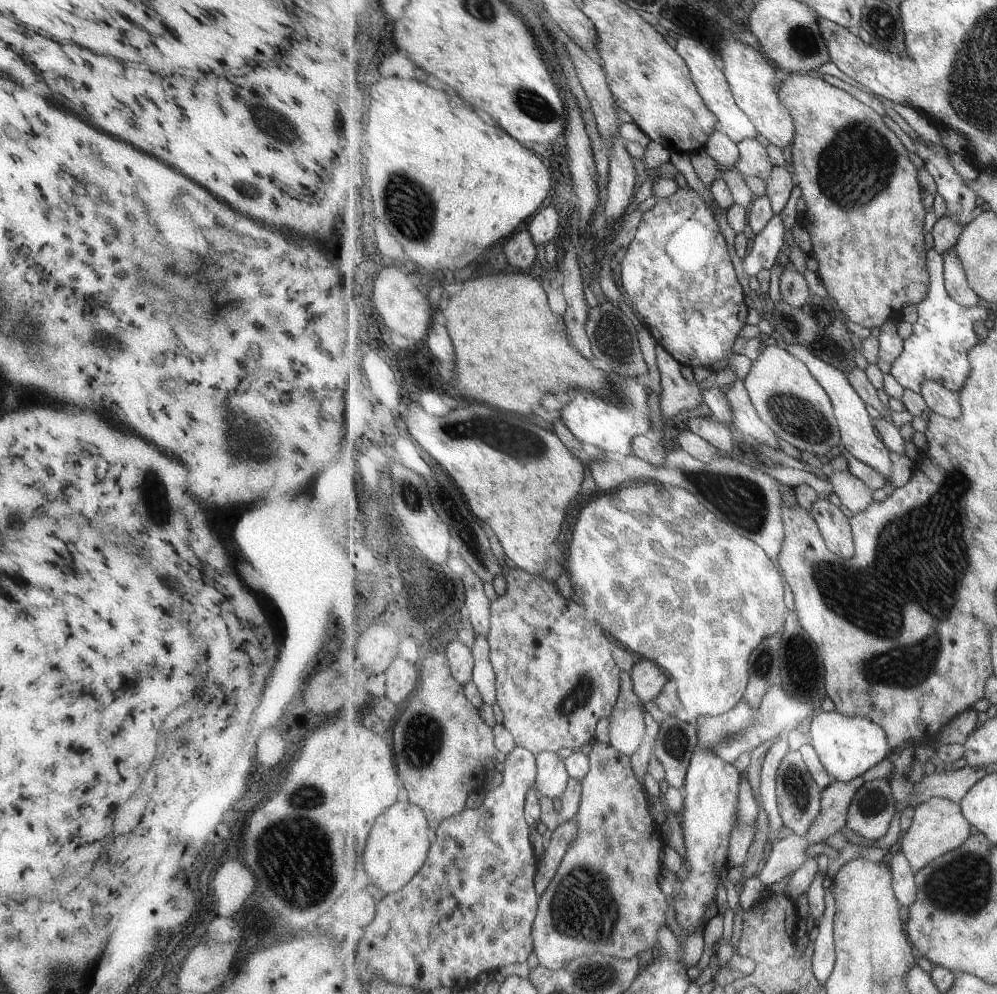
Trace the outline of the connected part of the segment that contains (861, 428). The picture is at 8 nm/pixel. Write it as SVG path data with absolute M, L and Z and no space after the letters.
M791 344L787 346L787 350L790 354L793 354L796 358L799 358L812 372L817 382L825 388L829 397L832 399L833 405L836 408L836 418L840 423L840 432L842 436L842 447L845 451L853 454L861 462L873 466L876 470L879 470L883 476L887 479L887 485L889 480L893 476L893 458L892 451L887 447L887 444L881 439L880 434L877 434L878 430L875 430L875 424L873 424L873 418L867 410L867 404L865 400L857 394L857 390L851 386L847 373L841 372L837 368L827 364L810 352L803 344Z

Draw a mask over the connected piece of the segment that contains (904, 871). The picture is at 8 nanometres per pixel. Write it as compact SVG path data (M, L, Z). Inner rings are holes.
M902 851L891 858L889 870L892 871L893 888L899 903L905 907L911 906L917 900L916 874Z

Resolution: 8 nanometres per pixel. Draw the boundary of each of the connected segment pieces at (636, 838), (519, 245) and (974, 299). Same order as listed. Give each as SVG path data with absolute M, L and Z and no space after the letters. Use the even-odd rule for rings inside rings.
M595 743L592 747L589 775L583 778L583 793L575 816L577 836L541 896L540 911L533 924L534 952L540 965L553 971L584 955L602 953L630 960L658 948L659 928L671 924L674 916L672 900L663 894L657 882L664 869L661 854L666 846L662 829L651 812L649 794L633 772L631 756L609 743Z
M526 228L520 230L512 238L506 241L503 250L509 258L513 267L527 272L533 267L533 262L537 258L537 242L533 240L531 230Z
M955 246L947 248L943 252L945 262L946 287L949 294L963 306L978 306L979 296L971 288L970 280L967 277L965 266L961 256L957 254Z

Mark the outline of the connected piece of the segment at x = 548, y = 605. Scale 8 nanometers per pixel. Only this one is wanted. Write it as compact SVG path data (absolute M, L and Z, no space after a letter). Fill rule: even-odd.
M515 568L515 570L506 570L505 574L507 588L503 595L497 596L493 600L491 610L491 629L489 630L489 643L491 648L491 664L495 670L496 679L496 694L497 703L504 714L503 726L509 730L509 732L515 738L516 744L519 747L527 748L531 750L533 754L541 754L543 750L551 750L551 752L557 752L561 748L579 748L583 744L589 744L589 742L595 740L597 736L597 724L603 720L603 718L610 718L613 710L619 700L621 692L621 670L618 666L616 659L613 657L613 650L615 650L617 643L607 634L604 629L591 619L586 611L585 606L576 602L575 599L567 598L561 588L559 588L559 582L547 581L541 575L531 575L529 572L522 570L521 568Z

